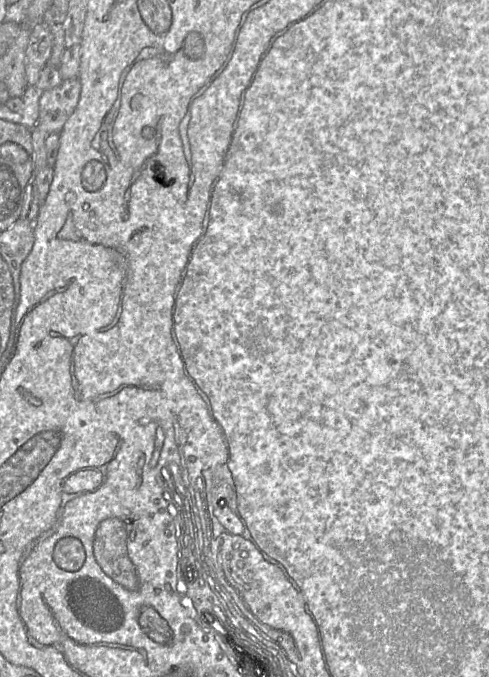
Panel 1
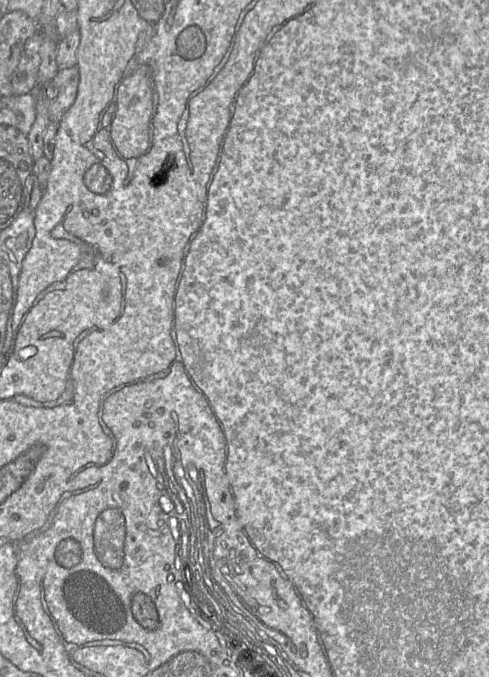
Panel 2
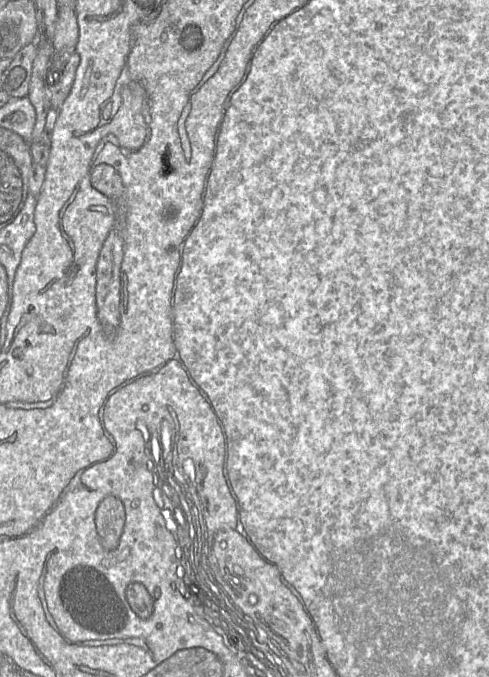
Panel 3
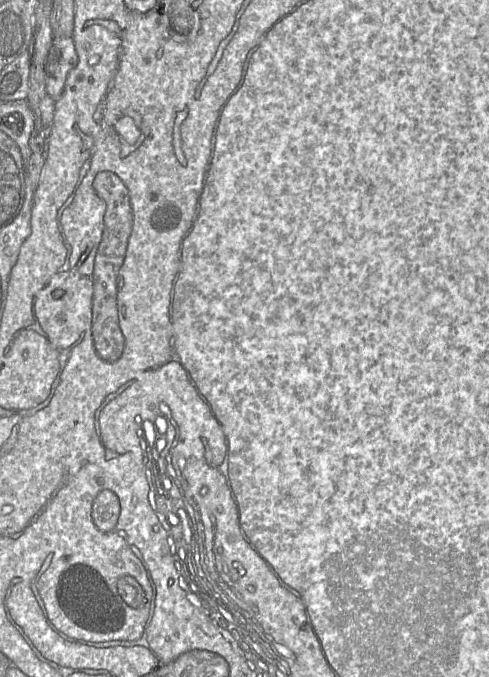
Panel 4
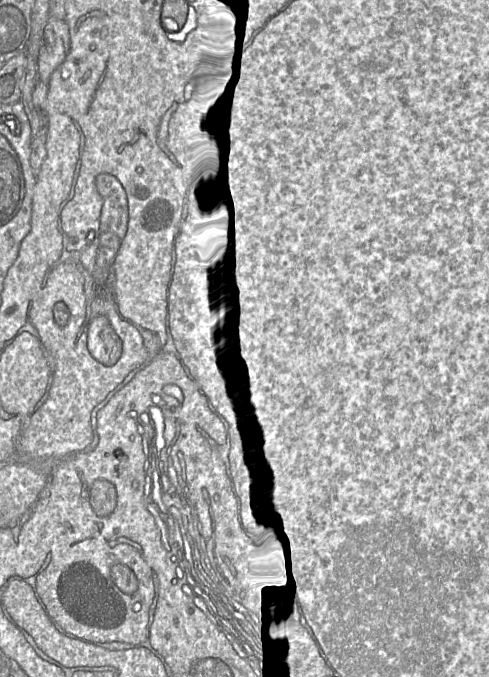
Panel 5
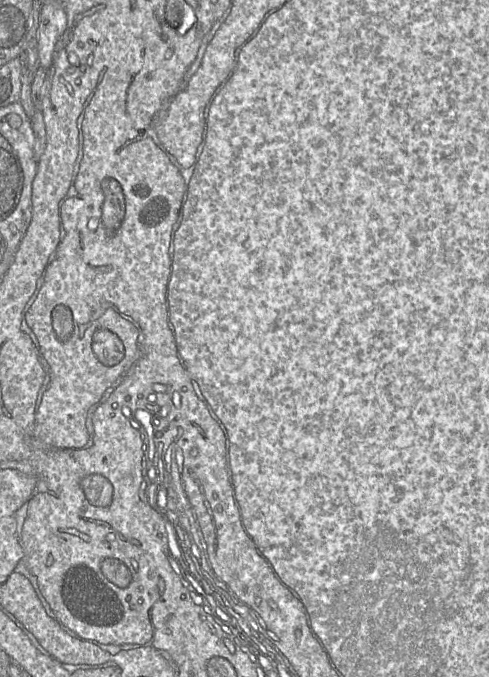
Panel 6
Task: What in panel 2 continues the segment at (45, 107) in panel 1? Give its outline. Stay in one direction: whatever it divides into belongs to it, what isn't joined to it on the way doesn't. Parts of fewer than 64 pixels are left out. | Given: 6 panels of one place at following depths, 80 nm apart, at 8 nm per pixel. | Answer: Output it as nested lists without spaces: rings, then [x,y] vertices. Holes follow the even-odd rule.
[[[77,66],[60,69],[57,75],[38,92],[39,100],[46,106],[49,120],[59,124],[73,105],[79,85],[80,75]]]

